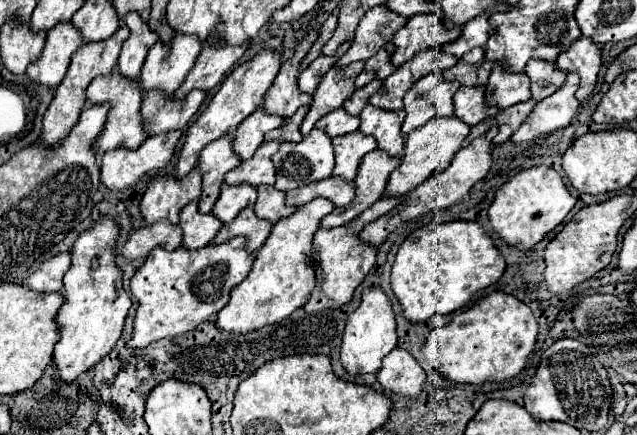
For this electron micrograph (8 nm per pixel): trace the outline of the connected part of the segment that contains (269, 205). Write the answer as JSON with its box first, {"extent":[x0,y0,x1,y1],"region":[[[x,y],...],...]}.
{"extent":[254,186,294,224],"region":[[[258,186],[258,200],[254,204],[254,212],[258,218],[276,224],[282,218],[294,214],[294,206],[284,204],[284,192],[276,190],[274,186]]]}

